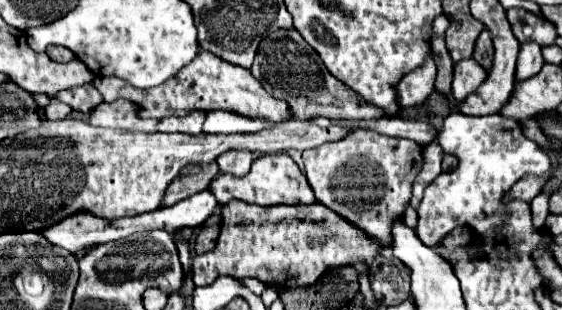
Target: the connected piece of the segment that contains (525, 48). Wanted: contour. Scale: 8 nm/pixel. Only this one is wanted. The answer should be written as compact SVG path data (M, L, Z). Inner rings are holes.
M522 43L520 45L520 51L518 51L518 61L516 61L516 75L514 79L516 81L524 81L528 77L534 77L540 73L544 65L544 59L542 59L542 47L538 43Z

